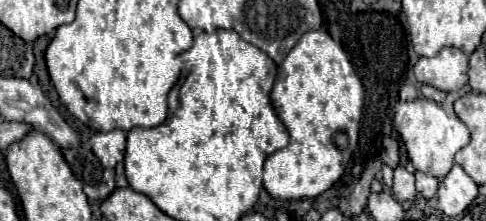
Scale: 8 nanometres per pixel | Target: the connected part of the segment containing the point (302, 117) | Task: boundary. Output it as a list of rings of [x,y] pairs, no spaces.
[[[308,31],[278,67],[270,101],[286,125],[290,141],[264,161],[264,189],[280,201],[314,199],[344,173],[358,141],[364,87],[346,49],[328,31]]]

